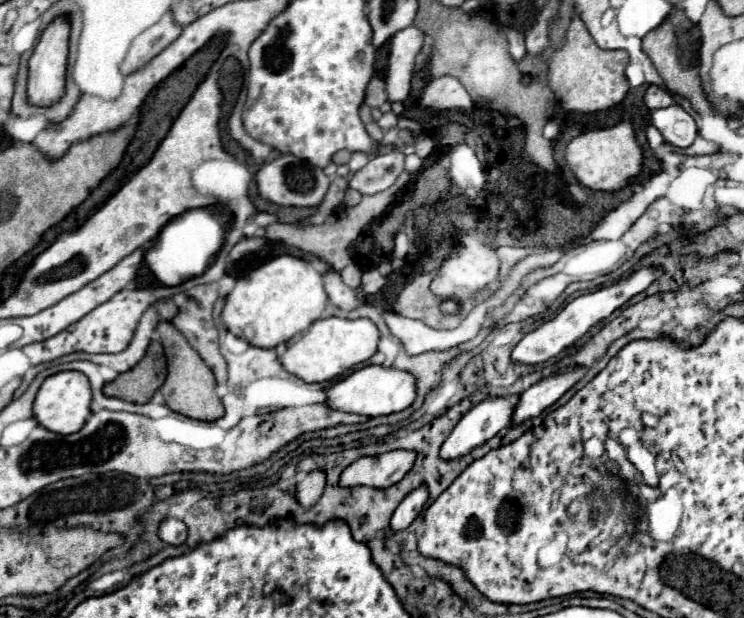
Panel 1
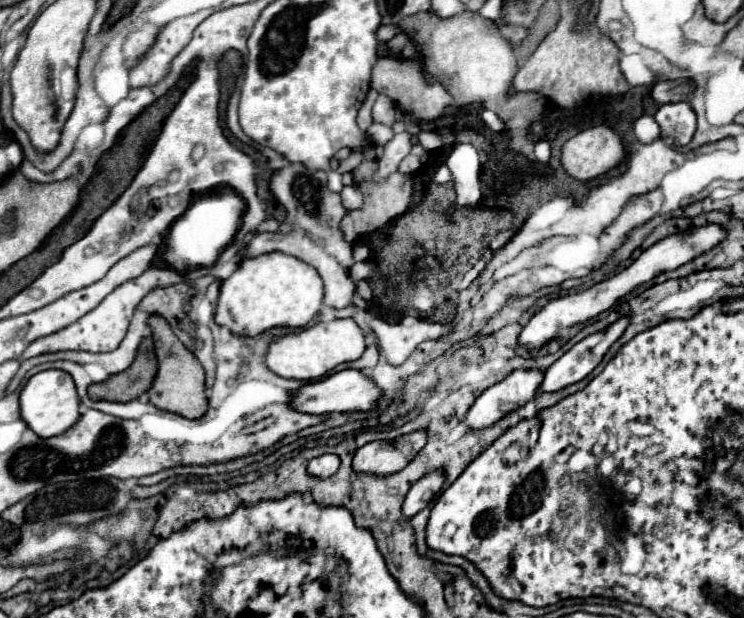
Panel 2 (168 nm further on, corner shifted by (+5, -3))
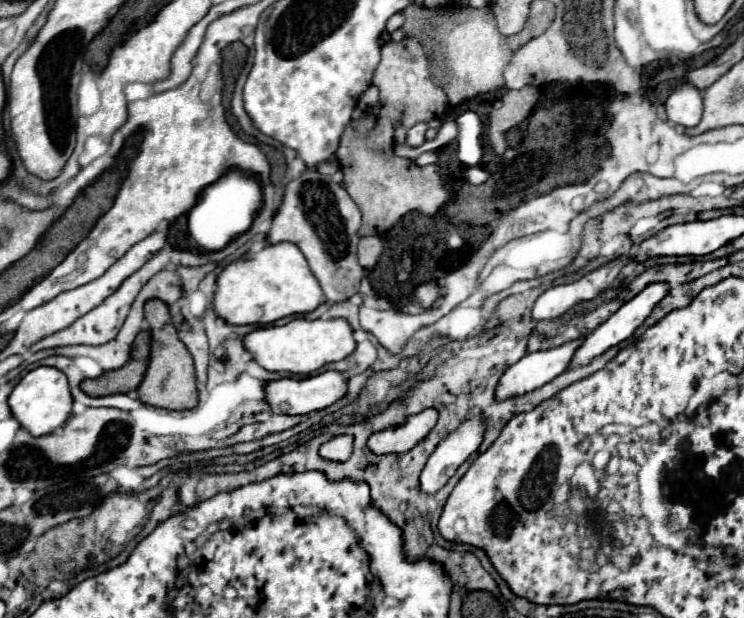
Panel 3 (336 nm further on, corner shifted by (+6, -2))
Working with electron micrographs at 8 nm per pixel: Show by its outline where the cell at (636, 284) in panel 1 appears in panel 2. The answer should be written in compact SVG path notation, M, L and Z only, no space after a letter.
M707 224L703 228L695 228L695 230L687 232L687 234L675 234L675 236L667 236L667 238L659 240L657 244L653 244L651 248L647 248L629 268L625 268L623 272L615 274L613 278L603 280L603 282L599 282L599 284L595 284L595 286L591 286L591 288L587 288L583 292L567 294L567 296L561 296L561 298L555 298L555 300L547 302L547 306L541 308L529 320L529 324L523 328L523 332L519 334L519 344L525 346L527 350L537 350L537 348L545 346L549 340L557 338L563 328L571 328L575 324L583 324L583 322L599 316L601 312L607 312L619 298L627 296L637 286L645 284L645 282L651 282L661 272L675 270L675 268L683 266L685 262L693 260L697 254L701 254L701 252L713 248L715 244L719 244L723 238L725 238L725 230L723 228L719 228L715 224Z

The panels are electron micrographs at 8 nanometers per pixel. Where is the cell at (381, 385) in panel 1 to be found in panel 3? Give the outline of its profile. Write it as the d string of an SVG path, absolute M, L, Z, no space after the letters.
M324 371L312 377L304 377L304 379L292 379L292 377L282 377L276 381L268 381L264 387L264 401L270 405L270 409L274 413L282 413L282 415L304 415L304 413L312 413L312 411L320 411L328 405L332 405L334 401L338 401L340 397L344 397L346 393L346 379L342 377L342 373L338 371Z

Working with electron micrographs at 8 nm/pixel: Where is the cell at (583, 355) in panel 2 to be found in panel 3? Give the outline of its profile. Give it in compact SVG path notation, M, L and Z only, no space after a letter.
M658 281L658 283L650 283L650 285L648 285L644 291L640 291L632 301L624 303L616 313L610 315L608 321L604 321L598 329L594 329L594 331L586 337L584 345L576 351L576 355L574 355L572 363L570 363L570 367L572 367L572 365L586 365L586 363L590 363L594 357L598 357L598 355L602 355L604 351L608 351L610 347L622 343L624 339L628 339L628 337L644 323L644 319L652 313L652 309L666 297L666 293L668 293L668 285L662 283L662 281Z

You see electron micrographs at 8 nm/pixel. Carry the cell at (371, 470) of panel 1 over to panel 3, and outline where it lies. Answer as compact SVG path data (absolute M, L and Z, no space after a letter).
M432 407L424 409L422 413L406 417L404 423L400 423L398 427L390 427L374 433L368 439L368 445L378 455L406 453L432 431L436 421L438 421L438 411Z

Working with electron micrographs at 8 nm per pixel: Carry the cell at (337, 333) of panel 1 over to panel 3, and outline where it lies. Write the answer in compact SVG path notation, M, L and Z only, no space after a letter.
M292 319L280 327L260 327L244 337L244 347L268 371L310 375L320 367L348 357L356 349L352 329L344 319Z

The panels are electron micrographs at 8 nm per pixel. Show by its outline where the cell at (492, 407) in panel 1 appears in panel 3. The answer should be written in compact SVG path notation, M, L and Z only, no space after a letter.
M578 337L554 349L544 349L544 351L534 351L534 353L524 355L518 363L508 367L508 371L502 375L496 389L496 397L508 399L514 395L524 395L556 379L560 373L568 369L582 341L584 337Z

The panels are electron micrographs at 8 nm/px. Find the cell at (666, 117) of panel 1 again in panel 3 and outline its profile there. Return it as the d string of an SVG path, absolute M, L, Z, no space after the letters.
M682 83L674 93L666 99L666 113L668 119L684 125L694 127L702 117L702 91L694 89L690 83Z

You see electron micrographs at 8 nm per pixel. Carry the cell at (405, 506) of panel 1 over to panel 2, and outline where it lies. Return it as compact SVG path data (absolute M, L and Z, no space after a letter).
M431 472L421 480L417 480L403 500L403 508L401 508L403 516L413 518L419 510L423 510L439 494L443 480L445 480L443 472Z

